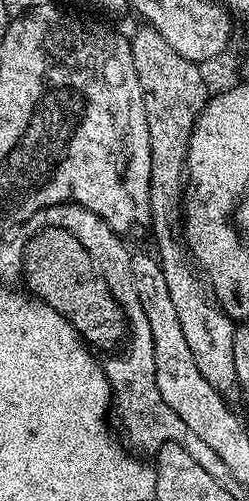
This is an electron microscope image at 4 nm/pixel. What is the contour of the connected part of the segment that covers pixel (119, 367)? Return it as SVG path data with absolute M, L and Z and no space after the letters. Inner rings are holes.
M67 203L41 209L30 217L29 224L34 227L57 227L76 235L76 239L84 243L84 251L88 251L102 278L108 283L112 295L118 300L122 312L126 314L130 346L123 357L110 357L104 361L104 368L106 378L110 380L112 413L113 416L114 413L118 416L119 423L126 428L126 437L131 445L129 448L139 449L134 450L139 454L154 455L168 443L176 443L184 447L188 455L192 455L192 459L196 459L196 463L200 463L200 467L208 471L208 475L212 475L217 481L225 482L230 472L228 467L224 467L220 455L216 455L216 451L212 451L212 447L208 447L208 443L204 443L204 439L192 432L188 423L184 423L184 419L180 419L180 415L176 415L176 411L172 411L172 407L164 403L164 395L160 395L160 387L156 387L156 355L152 343L152 327L148 327L148 315L144 315L144 307L132 279L132 249L122 242L125 240L115 229L110 229L108 223L104 223L104 219L100 219L83 205Z

